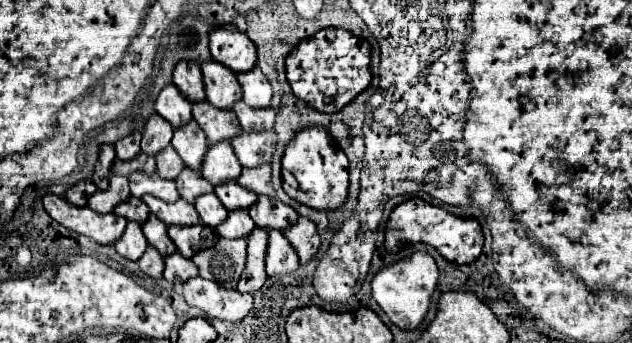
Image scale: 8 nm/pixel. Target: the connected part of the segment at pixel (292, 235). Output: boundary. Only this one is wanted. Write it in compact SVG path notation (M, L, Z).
M299 217L297 225L289 227L287 231L283 231L283 235L295 247L301 265L307 265L315 257L315 253L319 251L321 239L319 239L319 233L315 229L315 223L311 223L305 217Z

